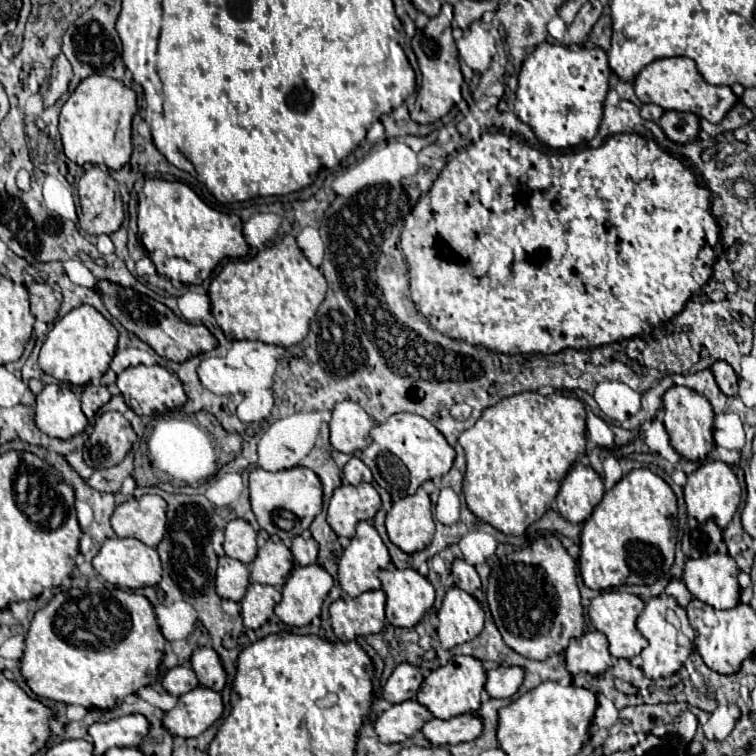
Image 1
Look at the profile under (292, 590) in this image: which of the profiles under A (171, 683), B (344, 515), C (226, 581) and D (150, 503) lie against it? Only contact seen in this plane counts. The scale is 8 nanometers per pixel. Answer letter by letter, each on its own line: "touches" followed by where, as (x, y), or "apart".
A: apart
B: apart
C: apart
D: apart

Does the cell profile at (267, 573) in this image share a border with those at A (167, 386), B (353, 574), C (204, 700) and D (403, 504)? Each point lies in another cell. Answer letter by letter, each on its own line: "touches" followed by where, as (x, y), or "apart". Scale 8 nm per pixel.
A: apart
B: apart
C: apart
D: apart

